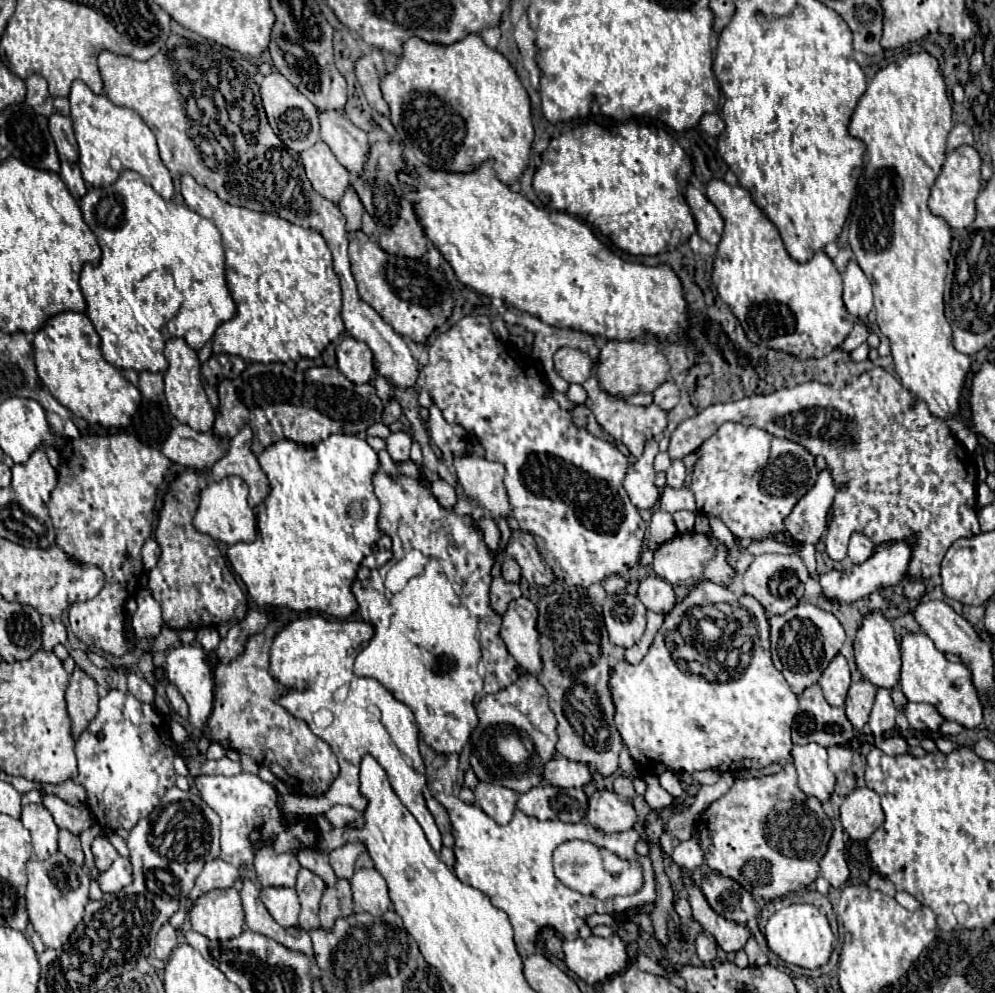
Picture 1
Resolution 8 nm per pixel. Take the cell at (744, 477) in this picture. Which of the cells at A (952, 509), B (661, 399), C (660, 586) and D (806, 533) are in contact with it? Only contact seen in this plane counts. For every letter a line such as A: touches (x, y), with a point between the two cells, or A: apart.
A: touches (761, 429)
B: apart
C: apart
D: touches (797, 502)

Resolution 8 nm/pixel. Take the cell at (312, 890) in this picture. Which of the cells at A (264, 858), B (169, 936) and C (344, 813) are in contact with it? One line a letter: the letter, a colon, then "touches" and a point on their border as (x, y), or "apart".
A: touches (296, 877)
B: apart
C: apart

